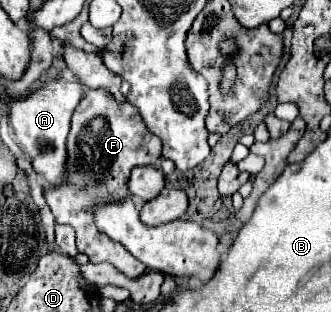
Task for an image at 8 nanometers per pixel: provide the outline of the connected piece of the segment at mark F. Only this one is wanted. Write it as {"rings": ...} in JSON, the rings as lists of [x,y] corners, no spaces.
{"rings":[[[92,89],[80,101],[72,117],[72,129],[68,135],[68,183],[56,189],[46,189],[44,197],[52,209],[56,223],[72,225],[76,231],[76,245],[80,253],[88,255],[92,263],[112,263],[126,277],[134,279],[146,271],[144,263],[138,263],[120,243],[114,243],[110,237],[102,235],[94,227],[92,205],[104,197],[126,197],[130,171],[138,165],[148,165],[160,159],[160,139],[150,135],[142,123],[136,107],[130,103],[116,103],[110,91]]]}

